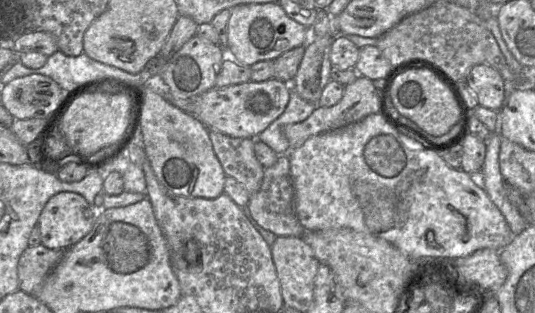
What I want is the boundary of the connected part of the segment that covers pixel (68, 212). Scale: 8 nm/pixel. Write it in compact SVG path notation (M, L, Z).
M59 192L45 204L39 219L41 244L67 250L92 229L94 217L86 199L74 192Z

